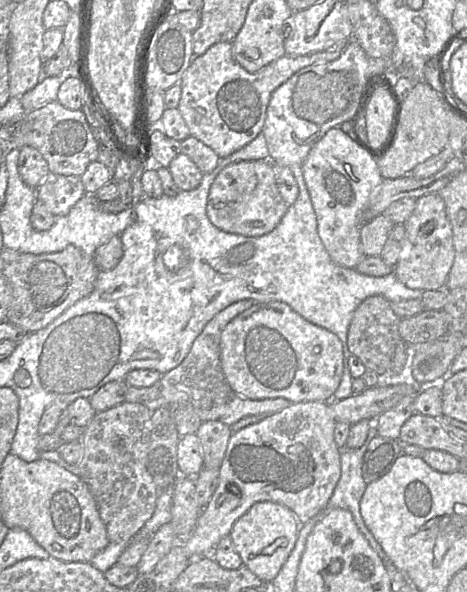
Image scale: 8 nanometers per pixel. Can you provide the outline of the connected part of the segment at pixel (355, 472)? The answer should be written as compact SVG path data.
M373 421L362 446L357 449L347 449L345 447L341 449L341 474L329 499L328 508L346 509L352 513L360 532L366 538L371 548L385 561L386 567L386 562L390 562L390 560L367 528L360 512L360 502L367 486L362 477L363 456L369 443L377 435L377 429Z

